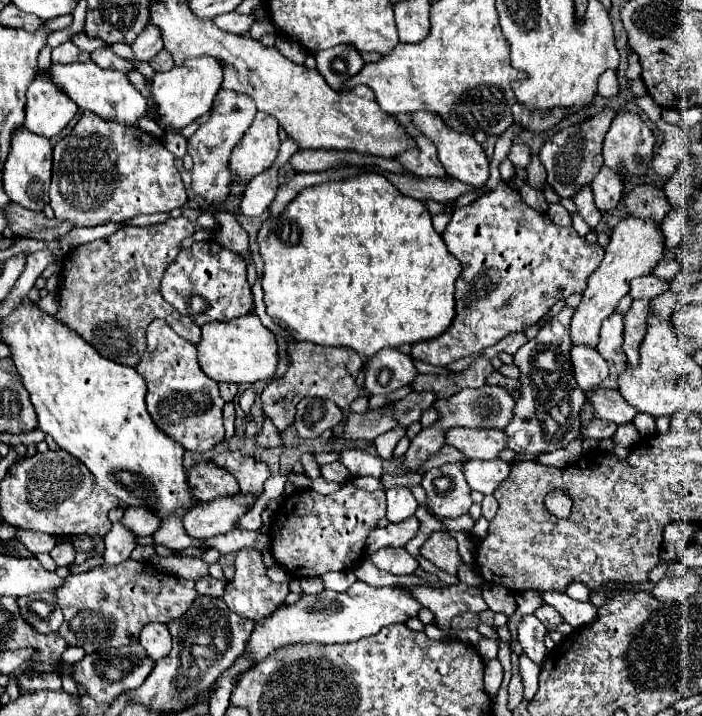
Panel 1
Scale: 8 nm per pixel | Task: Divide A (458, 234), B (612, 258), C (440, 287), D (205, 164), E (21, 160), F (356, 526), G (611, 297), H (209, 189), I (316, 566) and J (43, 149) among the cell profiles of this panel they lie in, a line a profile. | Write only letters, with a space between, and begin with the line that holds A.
A
B G
C
D H
E J
F I

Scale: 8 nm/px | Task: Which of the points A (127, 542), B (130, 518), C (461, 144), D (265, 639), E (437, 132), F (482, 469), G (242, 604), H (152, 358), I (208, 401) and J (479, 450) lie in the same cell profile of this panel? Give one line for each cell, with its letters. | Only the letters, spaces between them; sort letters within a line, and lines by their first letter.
A
B
C E
D
F
G
H I
J

